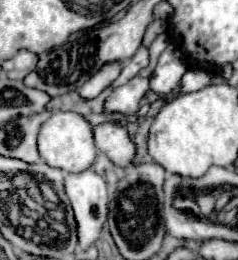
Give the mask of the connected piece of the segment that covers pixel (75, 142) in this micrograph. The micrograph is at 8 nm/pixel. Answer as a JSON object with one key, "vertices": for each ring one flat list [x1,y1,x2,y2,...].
{"vertices":[[57,111,53,113,39,131,39,153,43,157,43,161,49,167,67,171,67,173,81,173,85,169,89,169,97,157,97,149,93,145,93,133,91,133,91,125,77,113,63,113]]}

